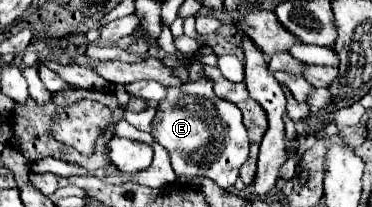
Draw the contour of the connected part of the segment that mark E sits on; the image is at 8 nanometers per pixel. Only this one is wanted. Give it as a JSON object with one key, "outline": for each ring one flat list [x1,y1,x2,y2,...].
{"outline":[[209,78,187,82,183,88,167,88,167,98,159,102,157,122,153,122,153,138,171,154,177,174,209,176,221,188,231,188,239,176,239,168,249,158,249,136,241,120,241,110,213,92]]}

